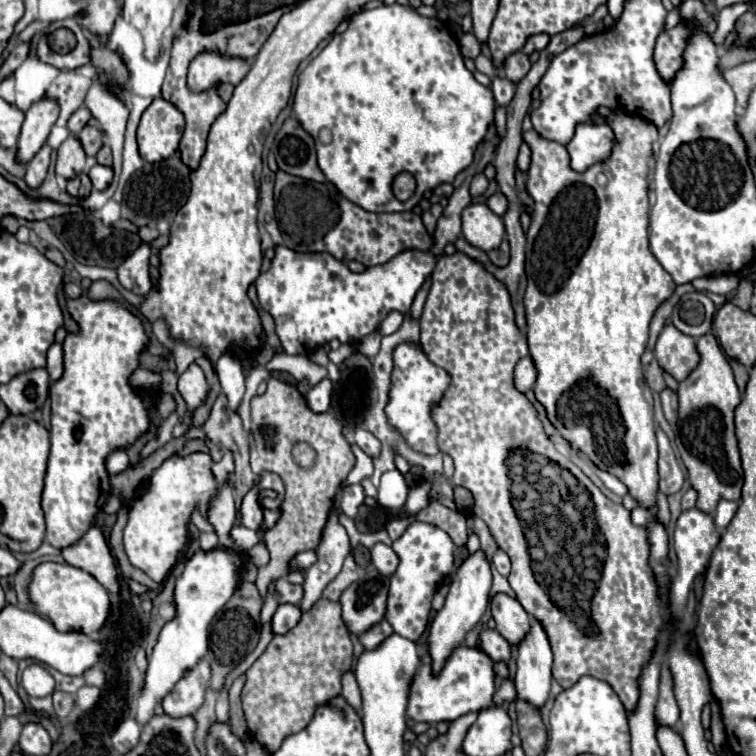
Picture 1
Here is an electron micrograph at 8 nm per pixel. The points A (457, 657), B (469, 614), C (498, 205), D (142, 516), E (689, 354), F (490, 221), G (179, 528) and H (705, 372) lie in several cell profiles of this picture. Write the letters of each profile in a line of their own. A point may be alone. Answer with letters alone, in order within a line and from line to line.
A
B
C
D G
E
F
H

